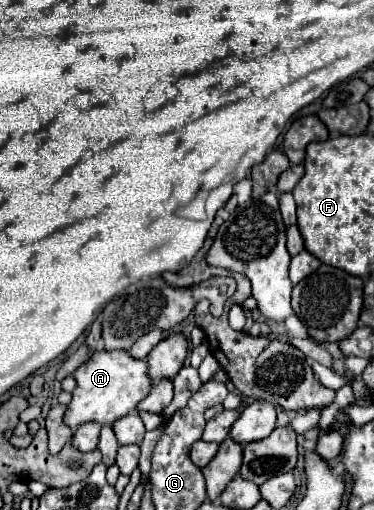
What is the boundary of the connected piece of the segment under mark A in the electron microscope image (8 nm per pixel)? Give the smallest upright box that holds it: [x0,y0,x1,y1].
[63,350,153,430]

